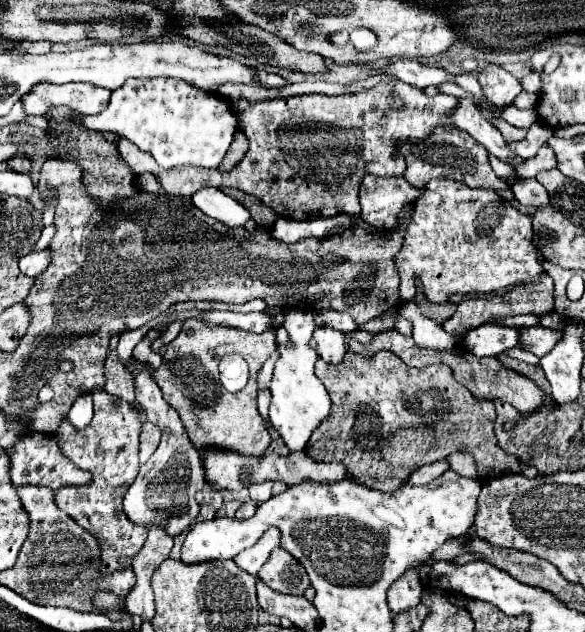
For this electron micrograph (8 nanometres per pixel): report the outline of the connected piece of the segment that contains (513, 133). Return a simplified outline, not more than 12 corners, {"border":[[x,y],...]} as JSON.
{"border":[[498,120],[496,128],[506,142],[518,142],[528,134],[526,128]]}

